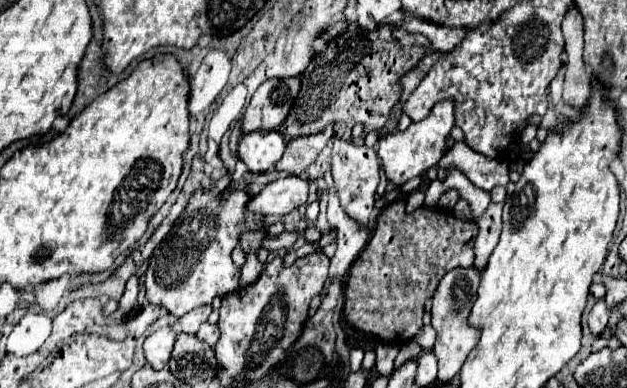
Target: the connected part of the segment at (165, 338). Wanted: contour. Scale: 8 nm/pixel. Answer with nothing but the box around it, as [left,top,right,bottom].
[143,328,177,370]

